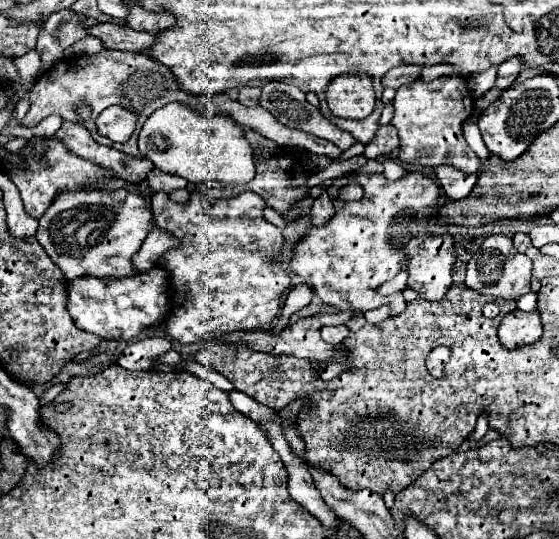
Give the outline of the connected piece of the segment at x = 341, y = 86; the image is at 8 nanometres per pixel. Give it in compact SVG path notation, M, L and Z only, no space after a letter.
M343 75L327 87L327 103L335 117L365 119L375 107L373 85L367 75Z

